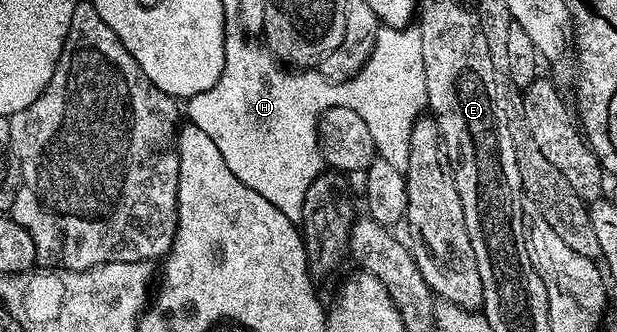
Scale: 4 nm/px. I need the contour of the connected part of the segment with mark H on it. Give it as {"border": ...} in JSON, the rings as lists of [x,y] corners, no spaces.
{"border":[[[238,23],[226,25],[223,34],[225,58],[221,76],[209,90],[205,90],[205,94],[197,94],[186,101],[185,116],[190,123],[205,130],[209,138],[213,138],[213,146],[217,146],[217,150],[221,150],[221,158],[225,158],[225,166],[229,166],[229,170],[237,174],[241,183],[249,186],[249,190],[257,190],[261,198],[273,202],[273,206],[277,206],[277,210],[281,210],[285,218],[302,221],[305,194],[325,166],[319,150],[318,126],[319,117],[330,108],[352,108],[354,112],[359,112],[369,126],[369,134],[373,134],[378,159],[393,162],[393,166],[406,169],[411,131],[427,108],[425,62],[421,58],[418,31],[380,27],[375,39],[375,49],[371,51],[363,69],[340,84],[324,80],[318,70],[288,70],[266,47],[258,48],[246,39],[250,40]]]}

